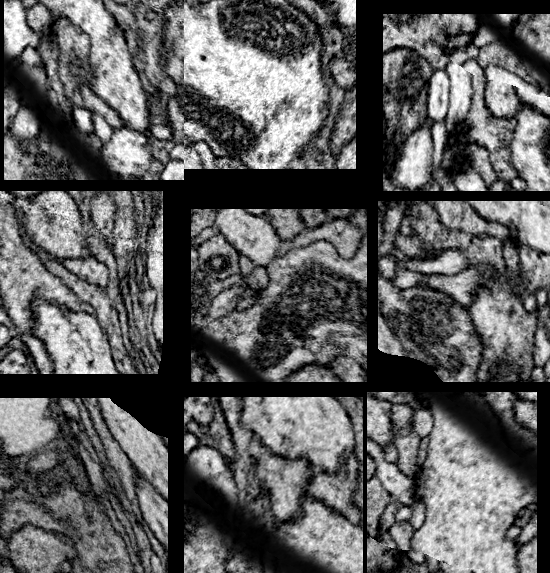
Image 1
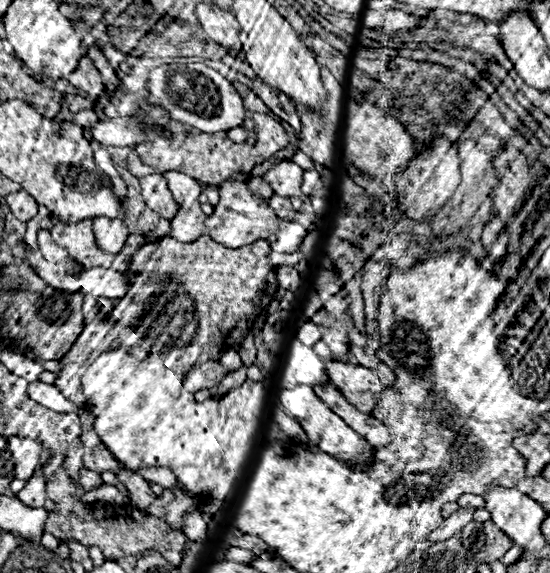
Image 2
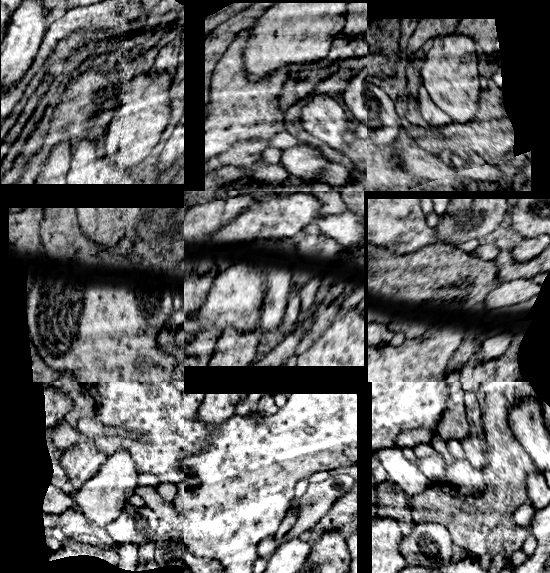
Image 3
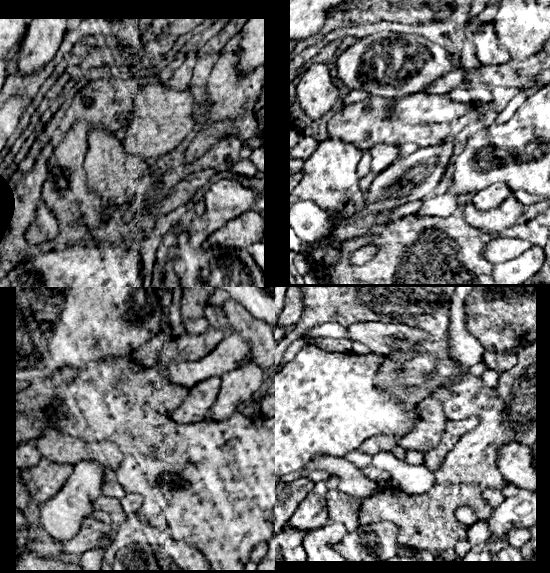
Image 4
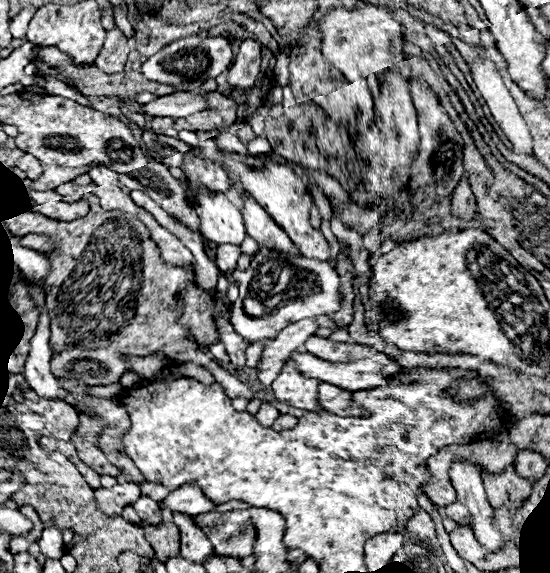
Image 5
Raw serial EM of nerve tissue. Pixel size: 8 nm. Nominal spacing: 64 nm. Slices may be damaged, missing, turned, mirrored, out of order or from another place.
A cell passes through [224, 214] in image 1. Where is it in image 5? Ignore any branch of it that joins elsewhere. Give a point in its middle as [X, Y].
[465, 481]

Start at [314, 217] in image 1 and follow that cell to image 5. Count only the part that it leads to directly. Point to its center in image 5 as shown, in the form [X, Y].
[527, 466]

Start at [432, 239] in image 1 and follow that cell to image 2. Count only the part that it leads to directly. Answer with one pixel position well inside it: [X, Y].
[83, 479]

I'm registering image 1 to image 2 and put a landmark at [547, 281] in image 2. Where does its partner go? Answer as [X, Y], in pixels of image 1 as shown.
[342, 12]

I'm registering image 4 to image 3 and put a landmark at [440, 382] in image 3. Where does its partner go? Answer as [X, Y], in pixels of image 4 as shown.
[418, 408]

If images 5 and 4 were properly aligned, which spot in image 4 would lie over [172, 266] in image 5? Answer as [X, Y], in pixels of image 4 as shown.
[362, 269]

